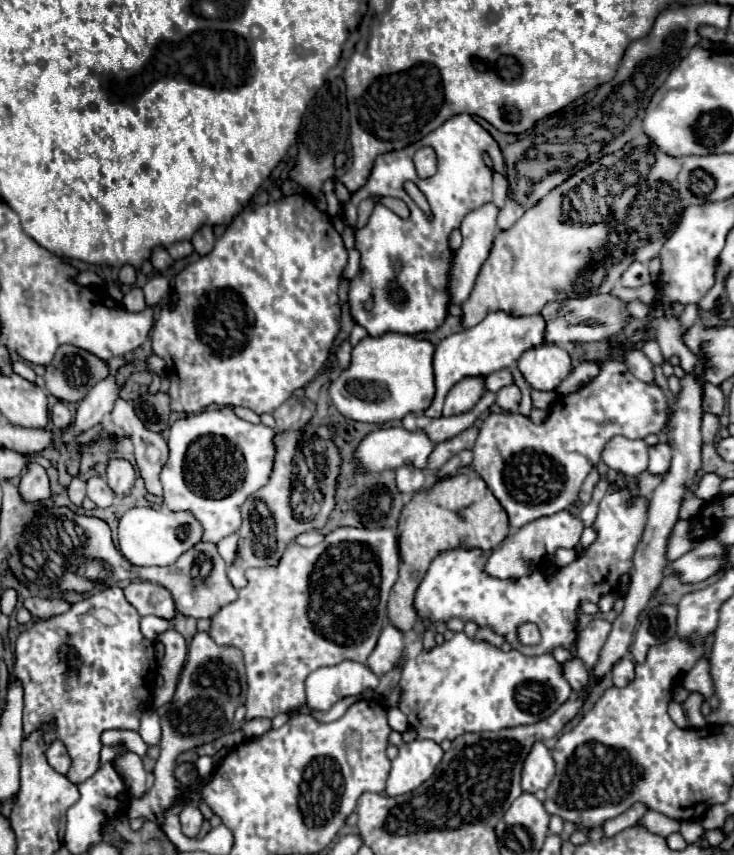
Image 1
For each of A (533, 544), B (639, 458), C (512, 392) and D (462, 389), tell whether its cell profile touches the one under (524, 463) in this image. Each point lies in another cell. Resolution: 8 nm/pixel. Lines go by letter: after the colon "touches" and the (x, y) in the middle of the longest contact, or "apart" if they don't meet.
A: touches (540, 518)
B: touches (615, 436)
C: touches (508, 411)
D: apart

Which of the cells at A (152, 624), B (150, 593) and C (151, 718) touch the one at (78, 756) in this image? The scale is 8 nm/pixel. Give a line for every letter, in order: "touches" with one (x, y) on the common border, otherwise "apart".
A: touches (142, 633)
B: touches (130, 603)
C: touches (141, 717)

